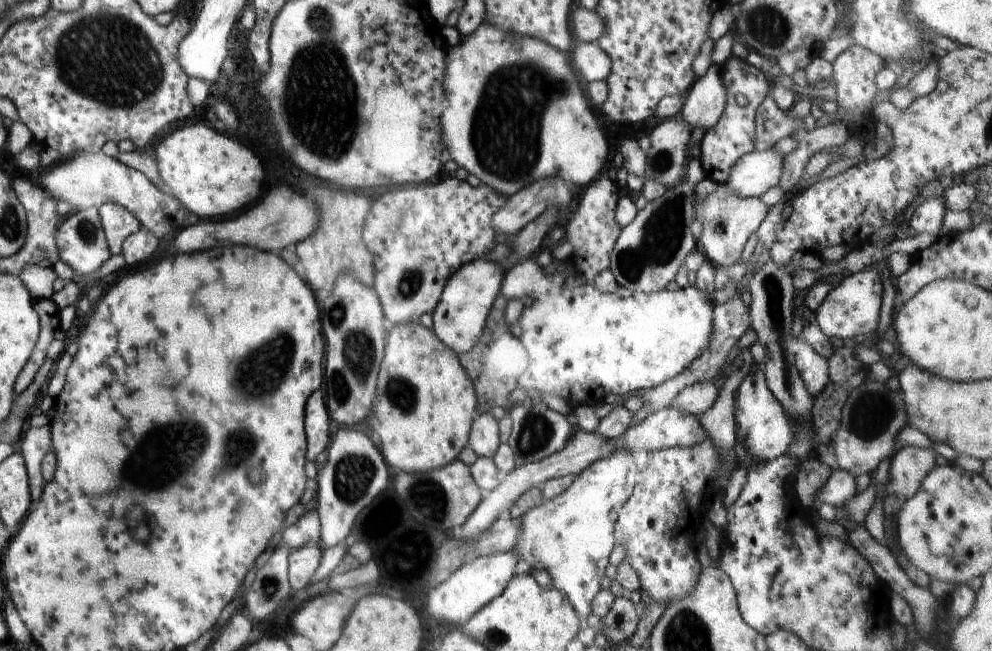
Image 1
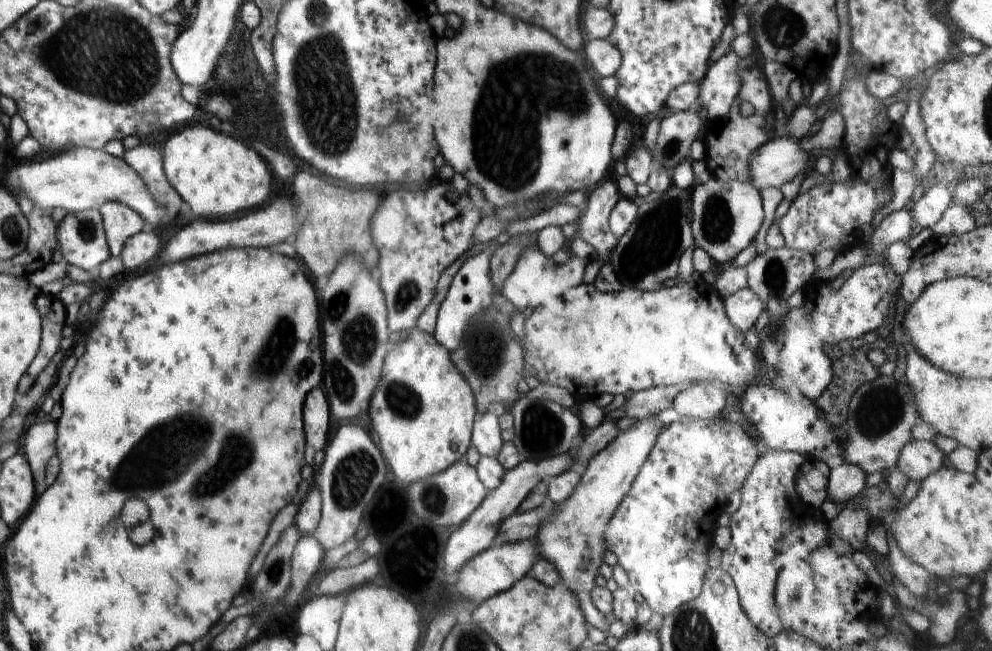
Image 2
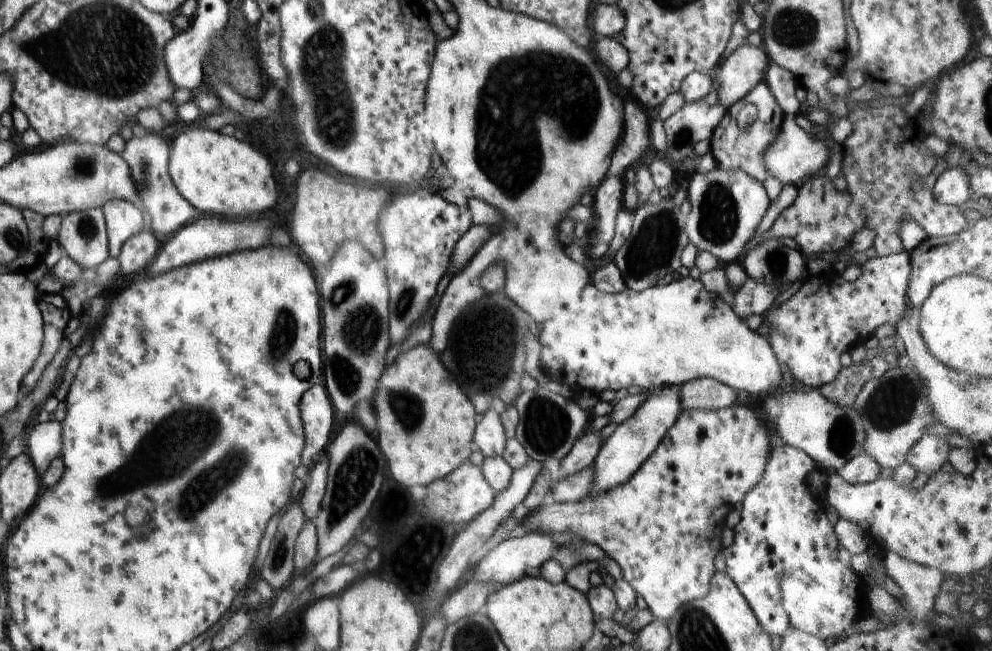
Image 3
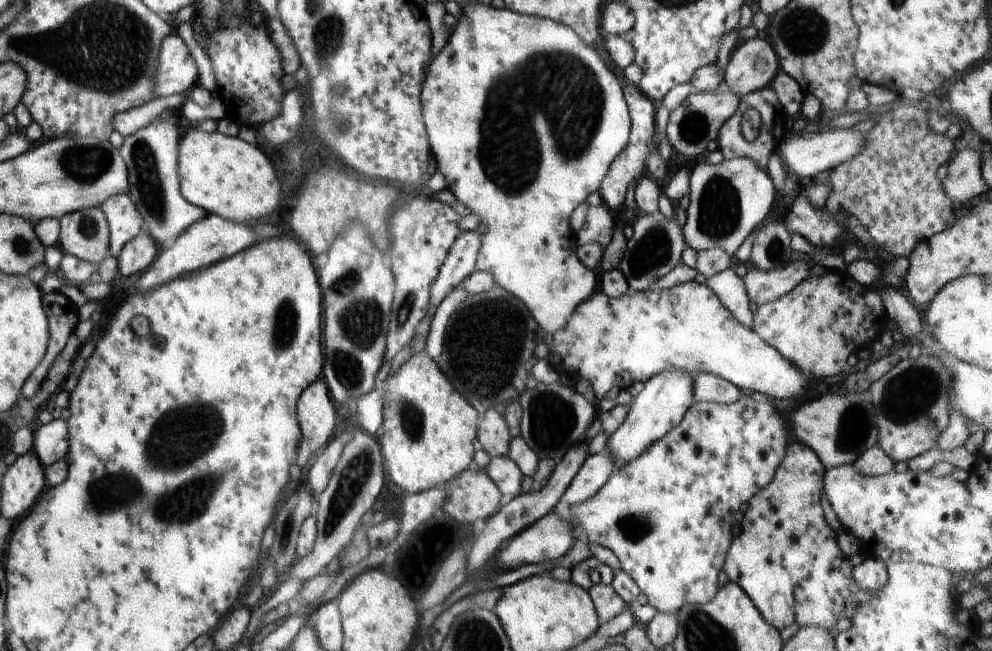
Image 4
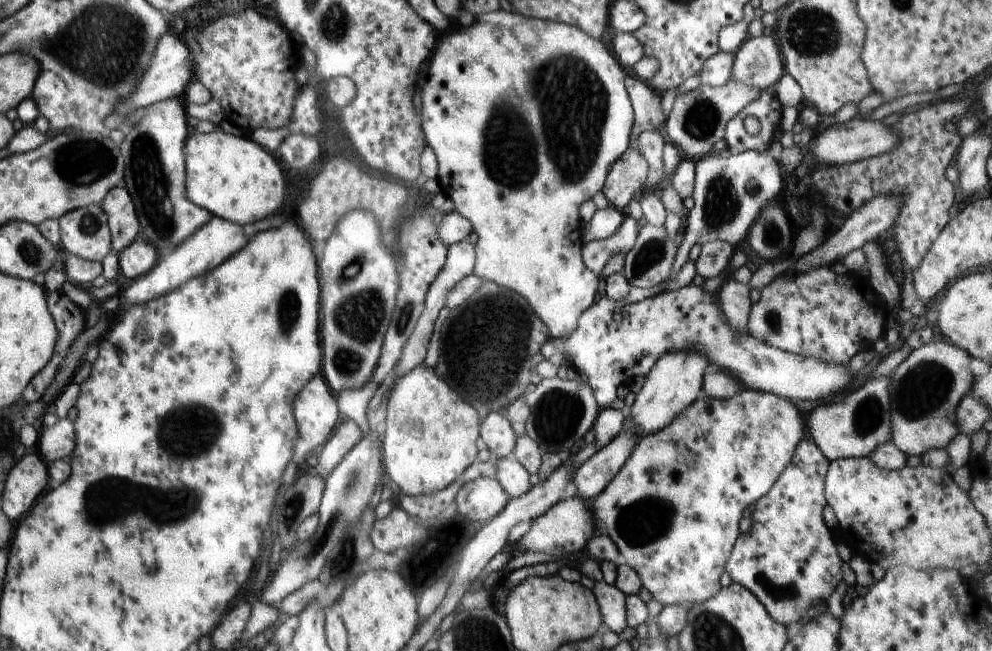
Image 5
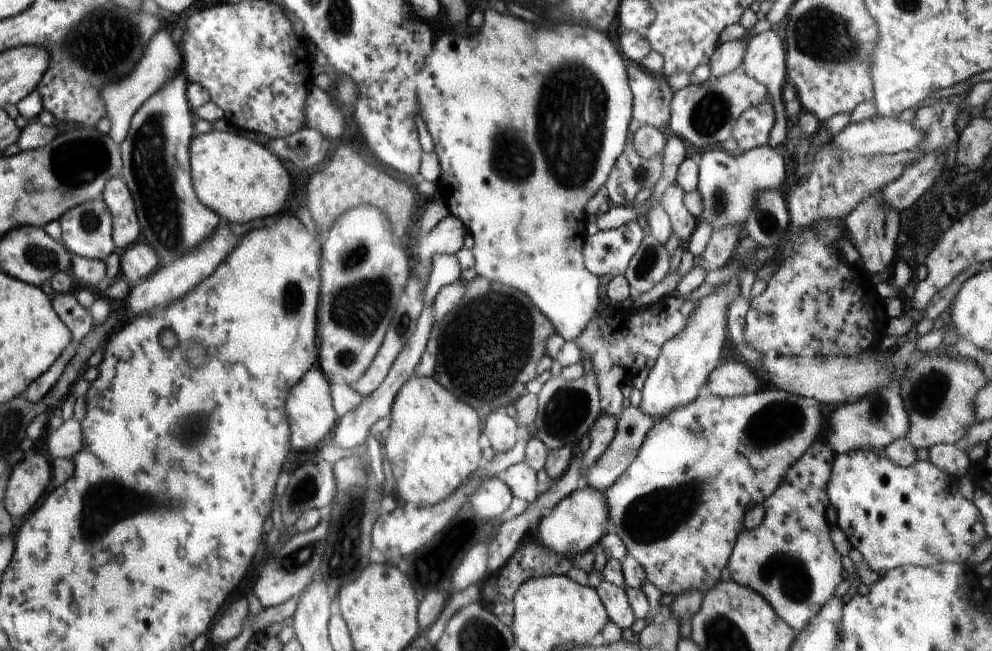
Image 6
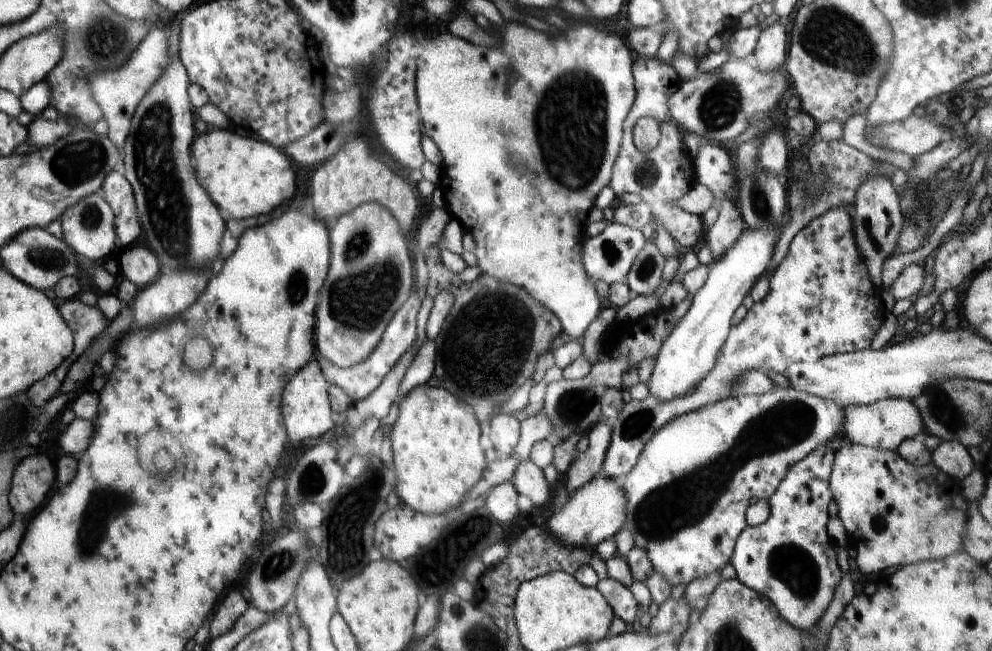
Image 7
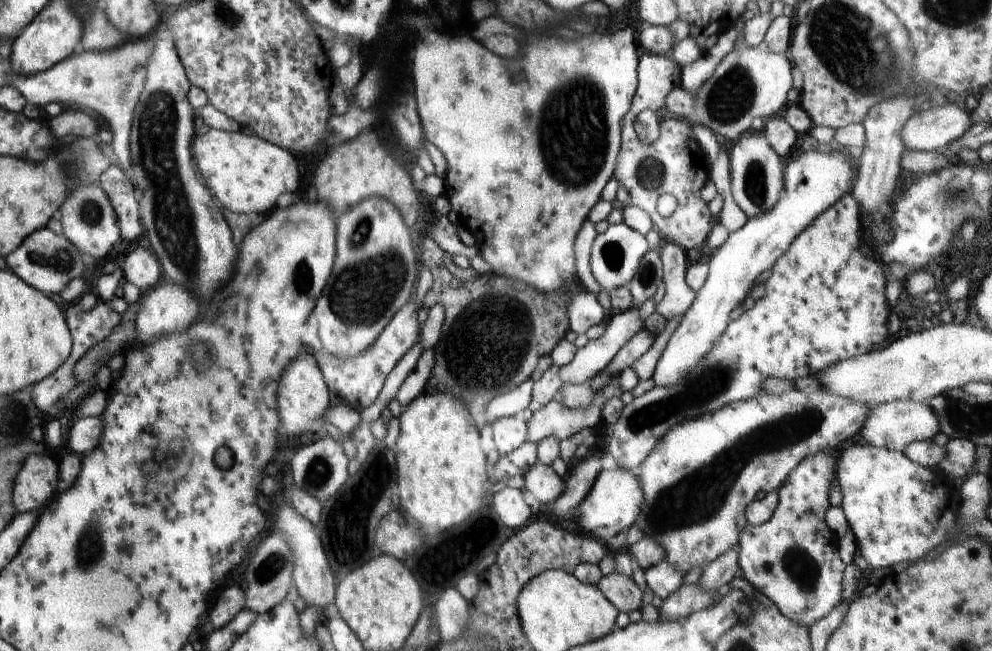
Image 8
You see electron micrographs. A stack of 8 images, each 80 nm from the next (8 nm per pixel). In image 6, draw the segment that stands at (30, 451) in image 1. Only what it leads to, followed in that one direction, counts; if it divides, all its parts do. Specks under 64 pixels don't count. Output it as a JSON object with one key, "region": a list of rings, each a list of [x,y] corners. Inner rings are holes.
{"region":[[[64,421],[60,428],[49,429],[41,444],[51,459],[72,458],[82,448],[82,430],[80,421]]]}

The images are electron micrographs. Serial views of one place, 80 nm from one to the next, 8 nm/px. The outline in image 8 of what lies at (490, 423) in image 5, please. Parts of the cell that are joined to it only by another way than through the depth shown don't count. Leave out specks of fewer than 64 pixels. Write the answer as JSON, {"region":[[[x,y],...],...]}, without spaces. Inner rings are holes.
{"region":[[[522,414],[500,418],[491,424],[494,444],[502,456],[517,450],[528,440],[528,424]]]}

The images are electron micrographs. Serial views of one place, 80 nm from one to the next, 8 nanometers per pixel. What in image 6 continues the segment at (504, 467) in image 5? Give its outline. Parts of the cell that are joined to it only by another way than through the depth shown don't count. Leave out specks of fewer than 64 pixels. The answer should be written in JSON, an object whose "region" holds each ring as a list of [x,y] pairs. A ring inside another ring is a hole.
{"region":[[[524,462],[508,467],[503,473],[502,480],[508,484],[514,497],[522,498],[528,503],[535,502],[540,496],[538,491],[540,482],[536,470]]]}

